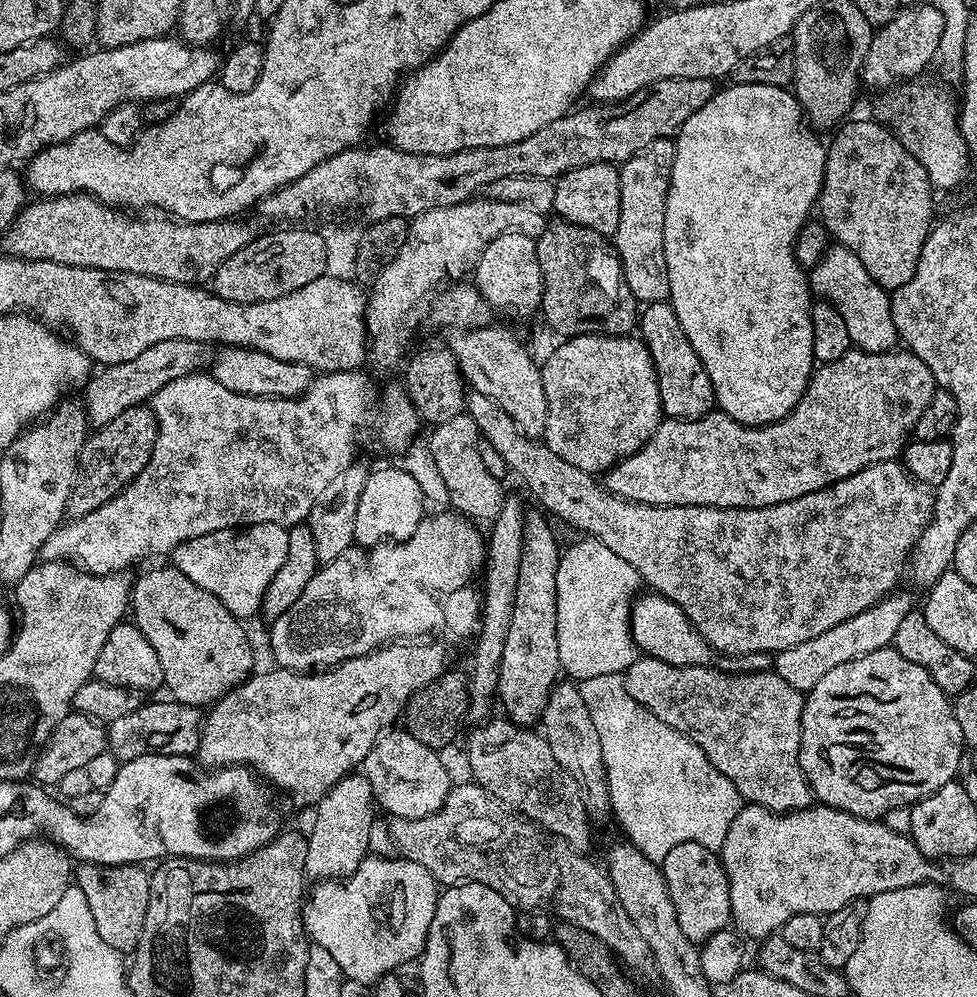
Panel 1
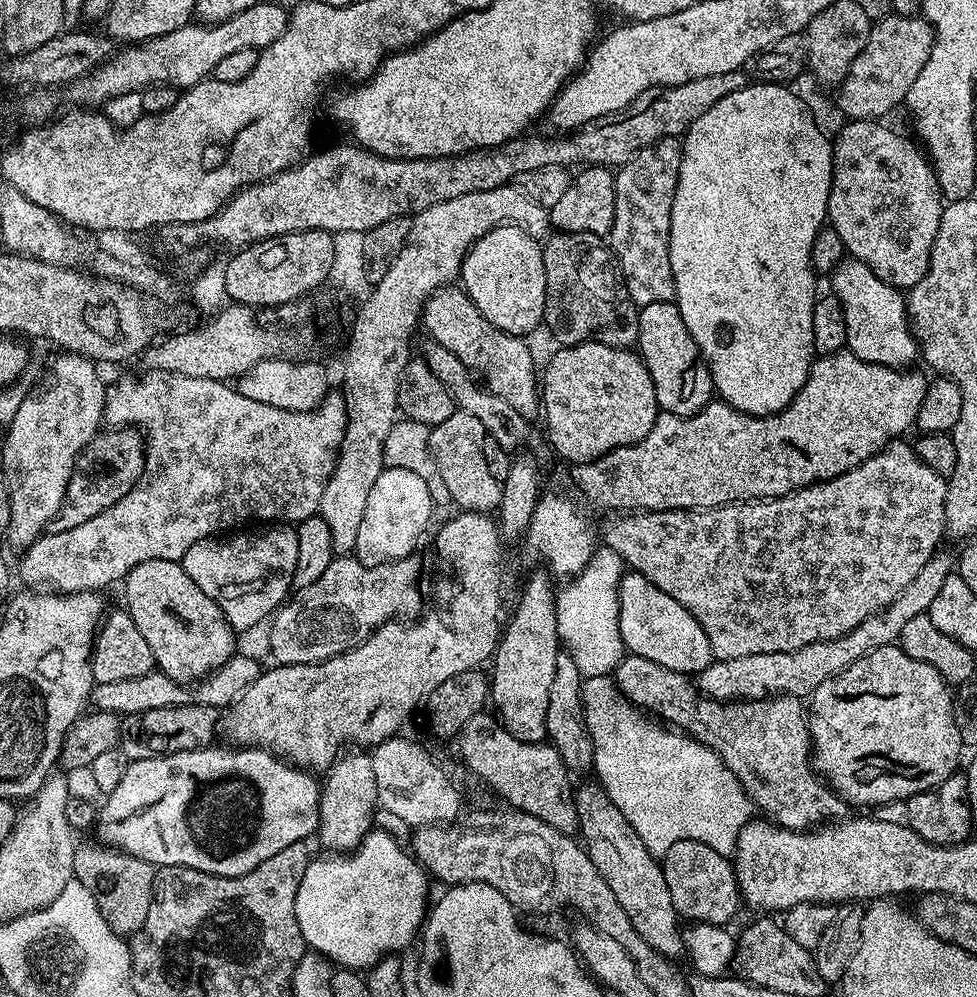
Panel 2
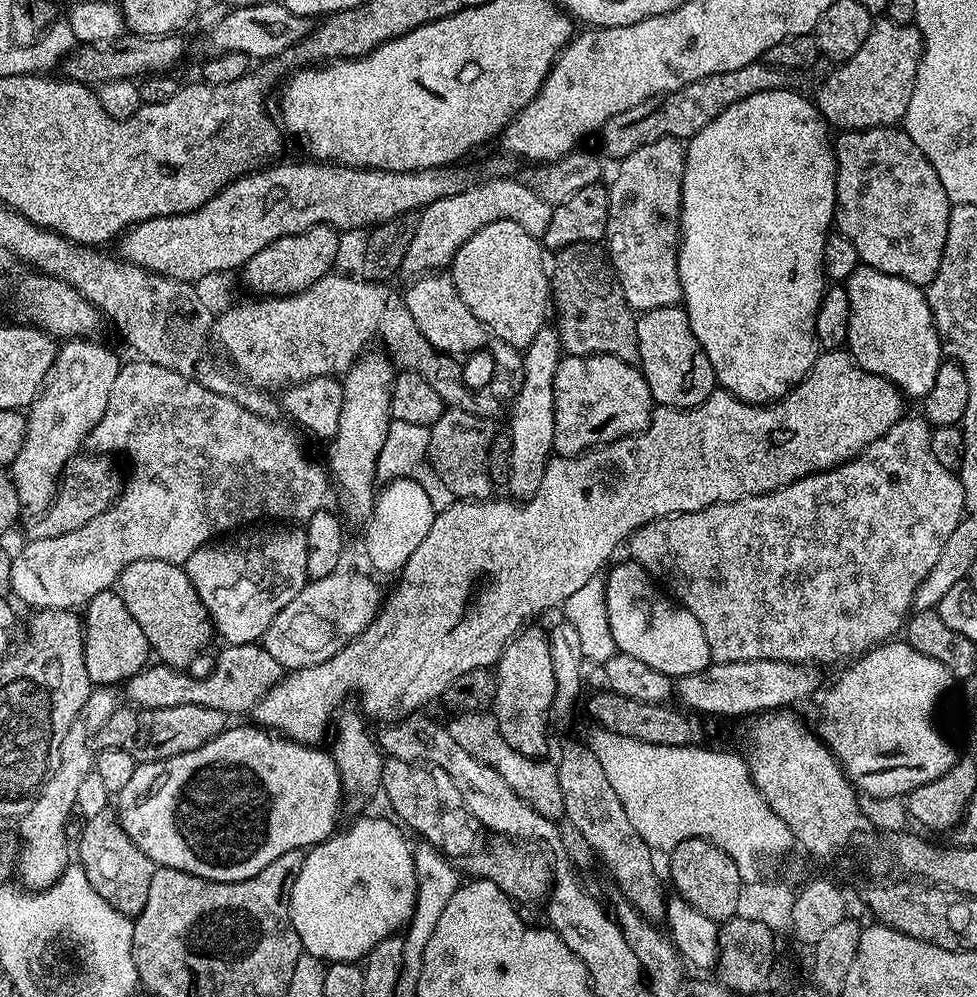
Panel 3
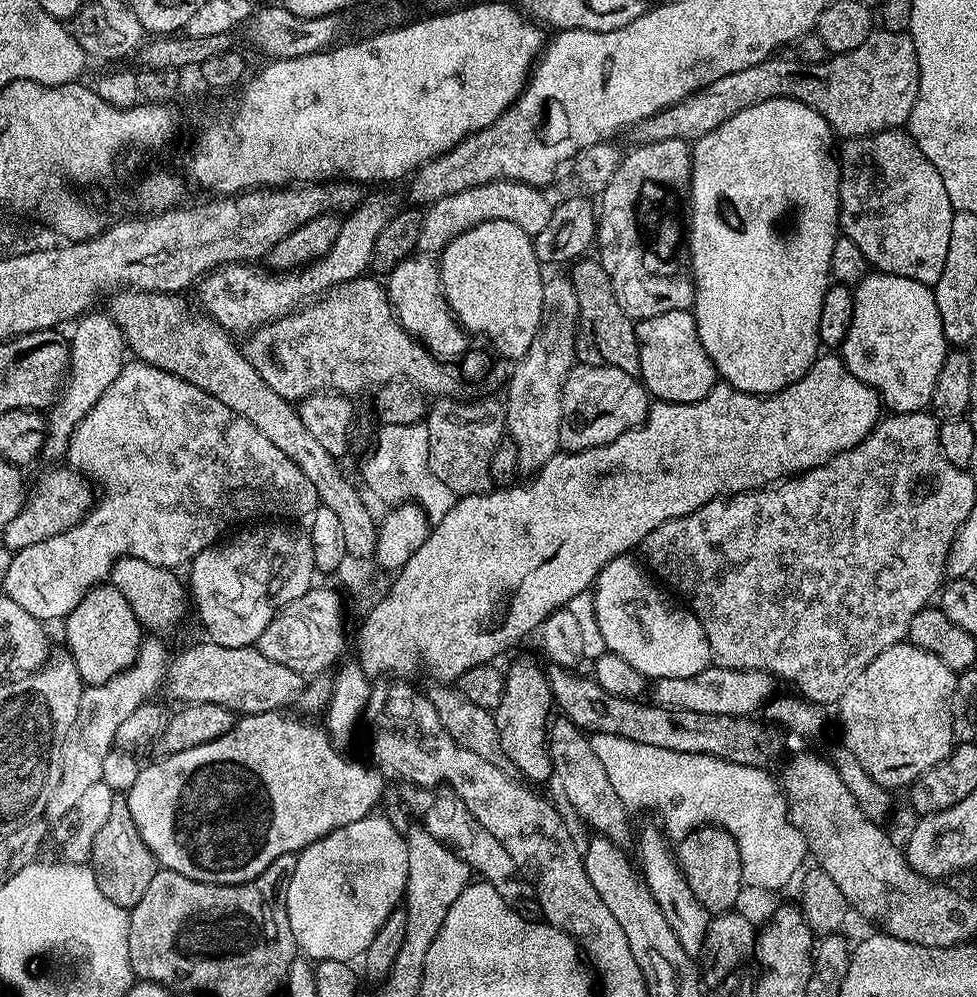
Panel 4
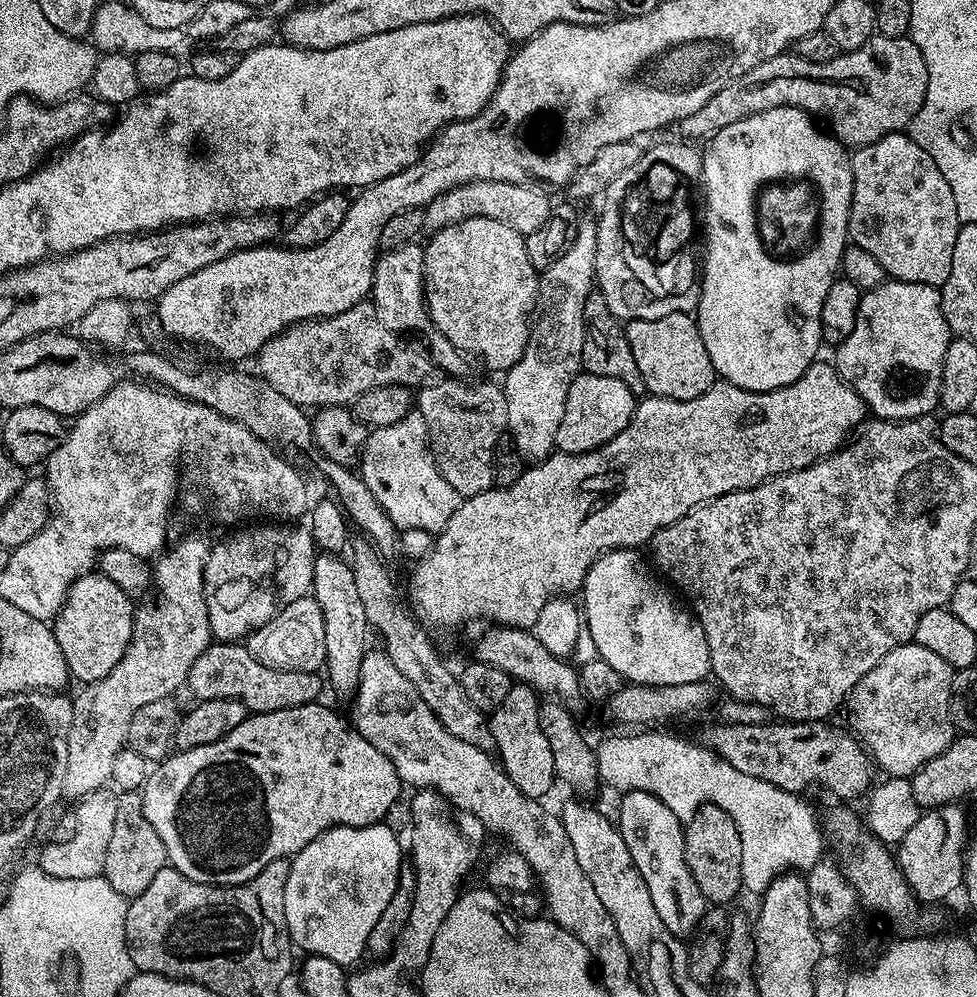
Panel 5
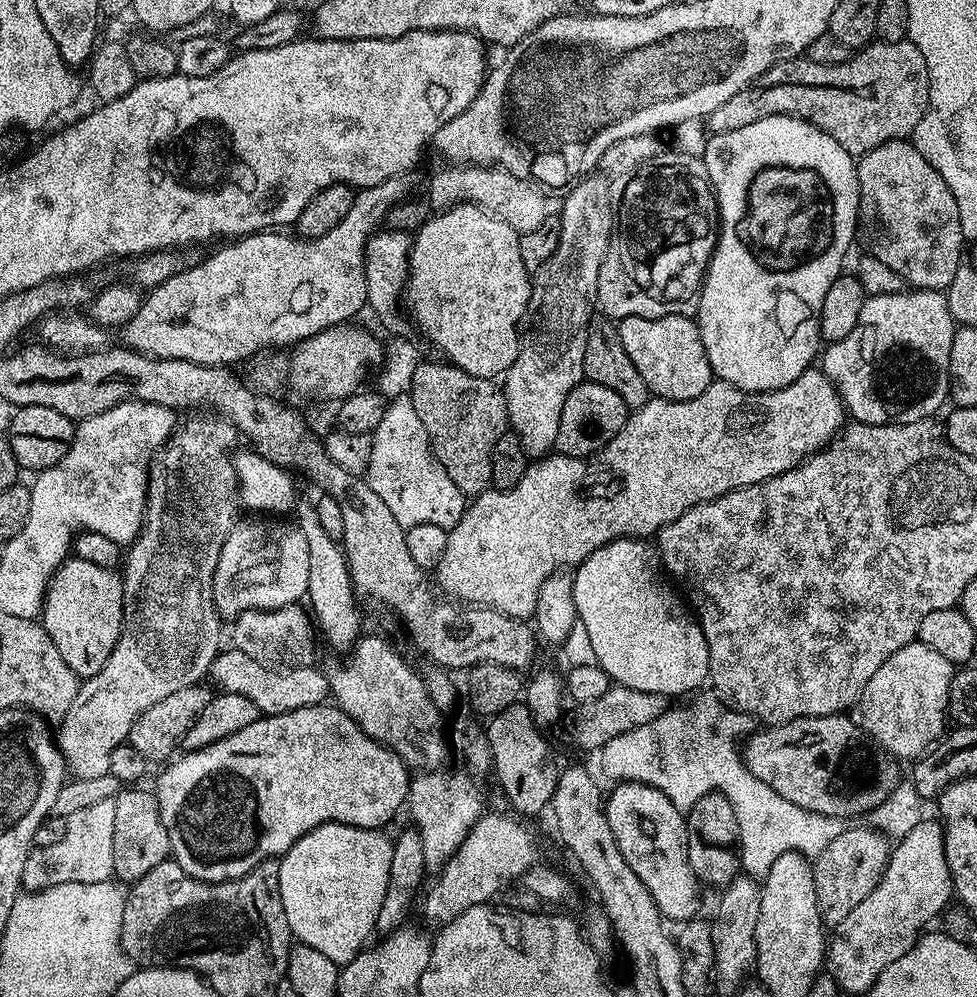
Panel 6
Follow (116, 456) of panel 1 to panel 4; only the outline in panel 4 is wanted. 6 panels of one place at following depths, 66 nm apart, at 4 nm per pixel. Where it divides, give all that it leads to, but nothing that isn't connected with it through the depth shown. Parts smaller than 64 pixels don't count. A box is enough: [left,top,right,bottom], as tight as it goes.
[2,466,94,553]

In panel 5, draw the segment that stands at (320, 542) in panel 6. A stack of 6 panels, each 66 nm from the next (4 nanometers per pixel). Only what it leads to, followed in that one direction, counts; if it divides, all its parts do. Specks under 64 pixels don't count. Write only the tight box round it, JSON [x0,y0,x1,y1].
[311,554,370,697]

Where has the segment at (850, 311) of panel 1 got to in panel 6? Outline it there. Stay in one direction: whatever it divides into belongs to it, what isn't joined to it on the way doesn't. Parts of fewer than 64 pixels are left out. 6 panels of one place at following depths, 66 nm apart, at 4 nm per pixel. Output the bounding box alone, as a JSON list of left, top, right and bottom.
[822,290,957,424]

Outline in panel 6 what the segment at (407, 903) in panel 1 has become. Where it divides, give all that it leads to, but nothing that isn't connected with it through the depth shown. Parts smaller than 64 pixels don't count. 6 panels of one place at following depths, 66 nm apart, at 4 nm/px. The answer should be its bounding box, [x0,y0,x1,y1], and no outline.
[278,824,392,964]

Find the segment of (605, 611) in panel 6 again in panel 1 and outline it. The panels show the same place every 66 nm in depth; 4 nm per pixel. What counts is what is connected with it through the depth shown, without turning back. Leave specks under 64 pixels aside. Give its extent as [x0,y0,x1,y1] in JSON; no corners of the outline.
[632,591,714,668]

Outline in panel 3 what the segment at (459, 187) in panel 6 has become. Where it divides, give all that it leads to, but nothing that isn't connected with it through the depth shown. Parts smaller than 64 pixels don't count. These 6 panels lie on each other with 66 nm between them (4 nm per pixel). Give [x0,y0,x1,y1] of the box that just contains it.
[403,178,553,274]

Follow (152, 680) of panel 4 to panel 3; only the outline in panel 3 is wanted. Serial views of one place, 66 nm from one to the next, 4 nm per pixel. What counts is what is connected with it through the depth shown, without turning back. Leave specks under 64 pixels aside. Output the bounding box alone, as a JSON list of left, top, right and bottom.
[15,687,118,891]

